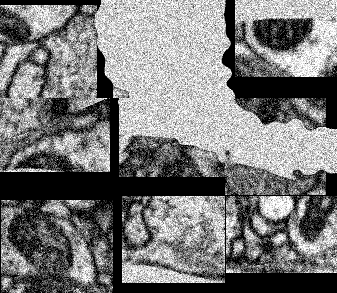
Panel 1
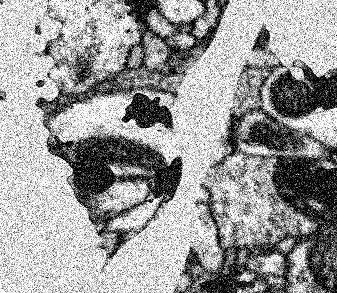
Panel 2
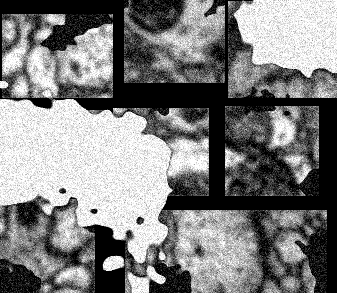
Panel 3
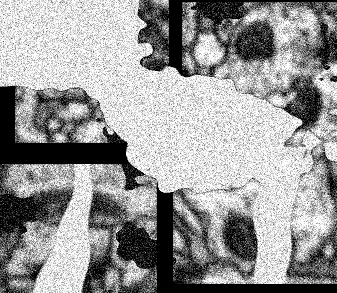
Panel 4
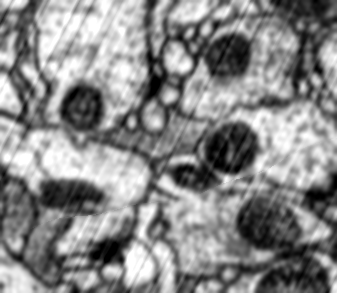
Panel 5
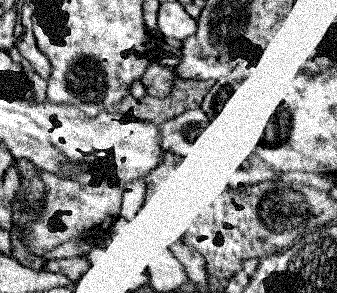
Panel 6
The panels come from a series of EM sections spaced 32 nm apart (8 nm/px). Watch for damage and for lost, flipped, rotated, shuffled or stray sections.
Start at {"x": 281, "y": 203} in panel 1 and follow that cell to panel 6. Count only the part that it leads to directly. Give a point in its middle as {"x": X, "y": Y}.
{"x": 176, "y": 25}

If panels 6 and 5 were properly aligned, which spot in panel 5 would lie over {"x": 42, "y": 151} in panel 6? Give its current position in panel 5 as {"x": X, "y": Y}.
{"x": 32, "y": 174}

